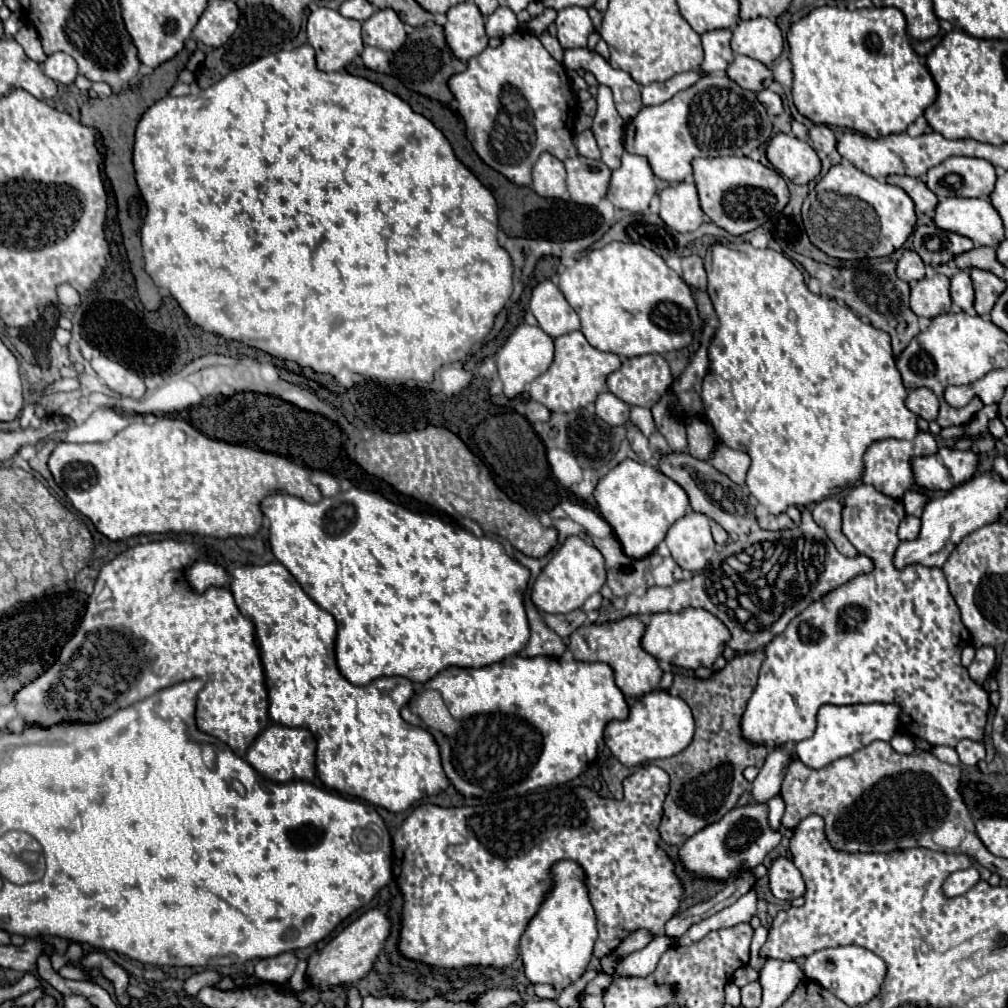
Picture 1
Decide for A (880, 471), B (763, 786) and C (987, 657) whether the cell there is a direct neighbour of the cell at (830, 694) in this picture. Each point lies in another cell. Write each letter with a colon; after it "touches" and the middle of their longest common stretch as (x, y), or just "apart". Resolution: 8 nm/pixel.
A: touches (880, 491)
B: touches (779, 746)
C: touches (971, 678)

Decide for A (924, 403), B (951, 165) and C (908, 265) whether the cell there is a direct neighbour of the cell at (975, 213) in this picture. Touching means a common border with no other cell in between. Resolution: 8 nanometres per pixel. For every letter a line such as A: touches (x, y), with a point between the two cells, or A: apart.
A: apart
B: touches (964, 197)
C: apart

